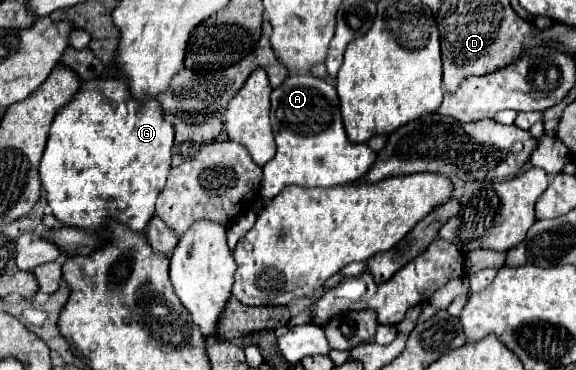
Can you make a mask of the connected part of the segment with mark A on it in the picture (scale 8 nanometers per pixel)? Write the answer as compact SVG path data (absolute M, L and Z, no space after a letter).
M291 73L277 89L273 89L271 125L277 153L263 167L261 195L265 199L277 197L289 185L333 187L355 183L375 161L375 153L367 143L355 145L347 139L335 85L313 77L311 73Z

